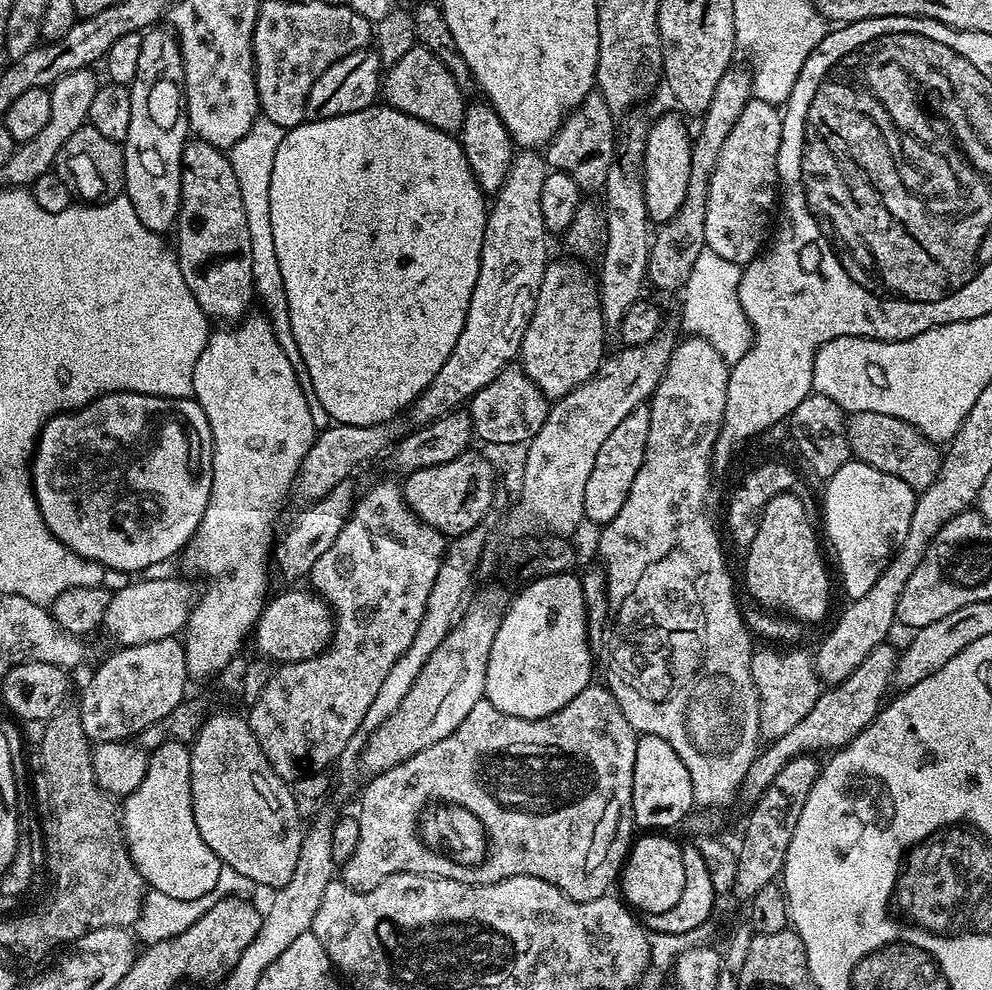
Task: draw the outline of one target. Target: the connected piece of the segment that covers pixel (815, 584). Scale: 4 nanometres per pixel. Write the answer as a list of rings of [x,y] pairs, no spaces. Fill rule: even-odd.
[[[790,493],[770,498],[758,522],[758,534],[743,553],[744,584],[753,601],[805,625],[816,624],[828,612],[828,568],[812,529],[809,509]]]

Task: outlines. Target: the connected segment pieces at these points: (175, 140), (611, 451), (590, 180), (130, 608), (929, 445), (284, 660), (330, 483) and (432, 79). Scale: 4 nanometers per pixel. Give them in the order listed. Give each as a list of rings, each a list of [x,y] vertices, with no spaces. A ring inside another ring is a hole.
[[[153,26],[143,33],[138,71],[128,93],[130,130],[126,130],[122,145],[124,192],[142,226],[168,234],[180,215],[180,163],[184,145],[190,139],[188,107],[184,101],[184,63],[175,32],[164,26]]]
[[[642,403],[634,410],[630,410],[630,414],[626,414],[626,418],[622,418],[622,422],[618,422],[618,427],[610,433],[610,438],[606,438],[606,442],[602,442],[602,450],[598,450],[598,458],[594,458],[594,470],[590,470],[590,479],[586,482],[585,521],[593,520],[596,526],[603,526],[612,521],[614,514],[618,514],[618,510],[622,510],[622,502],[626,502],[626,498],[630,494],[630,485],[633,484],[634,477],[638,475],[638,466],[642,466],[644,461],[646,437],[649,434],[650,410],[647,403]]]
[[[598,90],[590,93],[580,105],[569,112],[542,155],[549,169],[570,174],[578,182],[581,193],[599,193],[610,179],[618,160],[618,132],[612,122],[614,113],[606,106],[606,98]]]
[[[178,576],[166,580],[139,579],[112,592],[103,627],[108,628],[110,635],[116,636],[117,645],[125,648],[146,645],[147,642],[175,637],[185,629],[197,602],[198,590],[188,581],[180,579]]]
[[[854,412],[847,417],[846,435],[849,453],[864,464],[874,466],[874,470],[882,470],[882,474],[890,474],[913,490],[923,490],[938,478],[942,452],[933,441],[929,440],[902,418],[894,418],[890,414],[877,412]]]
[[[300,586],[293,592],[280,592],[271,597],[254,629],[254,641],[261,657],[277,665],[297,664],[319,656],[332,643],[334,613],[322,596],[315,591],[303,592]]]
[[[399,419],[385,420],[382,424],[371,424],[370,426],[350,426],[349,424],[333,423],[317,435],[316,441],[310,446],[306,458],[302,462],[300,472],[296,476],[294,485],[294,496],[303,502],[321,500],[334,486],[349,479],[359,464],[375,458],[379,452],[387,453],[393,442],[399,441],[405,435],[406,428],[399,424]]]
[[[411,48],[398,58],[398,62],[391,64],[382,80],[382,96],[388,99],[385,100],[387,107],[397,108],[443,132],[456,134],[464,125],[465,93],[454,82],[450,70],[446,70],[436,55],[425,48]]]

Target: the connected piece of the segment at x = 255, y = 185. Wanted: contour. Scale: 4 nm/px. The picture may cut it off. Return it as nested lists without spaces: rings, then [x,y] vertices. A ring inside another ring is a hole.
[[[263,116],[251,124],[251,130],[229,149],[228,157],[234,176],[241,191],[242,206],[245,207],[246,226],[250,233],[251,272],[253,289],[260,284],[268,284],[268,268],[278,268],[278,258],[274,249],[274,236],[270,231],[270,174],[273,173],[274,157],[285,129]]]

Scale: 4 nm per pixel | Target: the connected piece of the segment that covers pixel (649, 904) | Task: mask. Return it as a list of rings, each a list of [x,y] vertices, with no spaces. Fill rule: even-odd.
[[[668,834],[641,836],[644,837],[640,841],[637,839],[628,849],[624,867],[618,877],[618,888],[624,891],[623,899],[637,913],[662,914],[670,910],[670,906],[677,904],[682,886],[686,882],[686,873],[682,866],[682,847],[679,843],[675,844]]]

